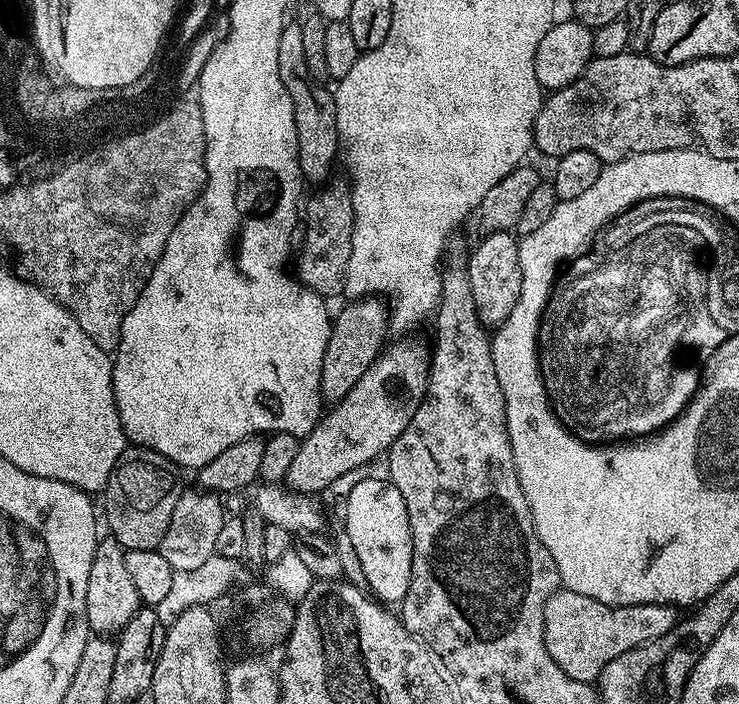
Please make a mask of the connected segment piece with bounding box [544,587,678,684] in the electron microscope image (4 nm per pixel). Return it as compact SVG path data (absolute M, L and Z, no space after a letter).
M561 587L546 602L544 641L550 658L558 662L562 671L578 682L592 684L599 681L604 667L614 662L618 654L626 654L646 642L654 642L654 638L662 638L662 634L670 634L677 621L677 609L670 604L603 604L586 598L586 594Z

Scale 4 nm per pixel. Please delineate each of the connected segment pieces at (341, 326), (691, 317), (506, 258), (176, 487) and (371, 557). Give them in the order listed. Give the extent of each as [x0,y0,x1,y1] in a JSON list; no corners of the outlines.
[[320,296,390,402],[540,225,721,440],[468,230,522,330],[102,446,182,550],[342,478,412,605]]

